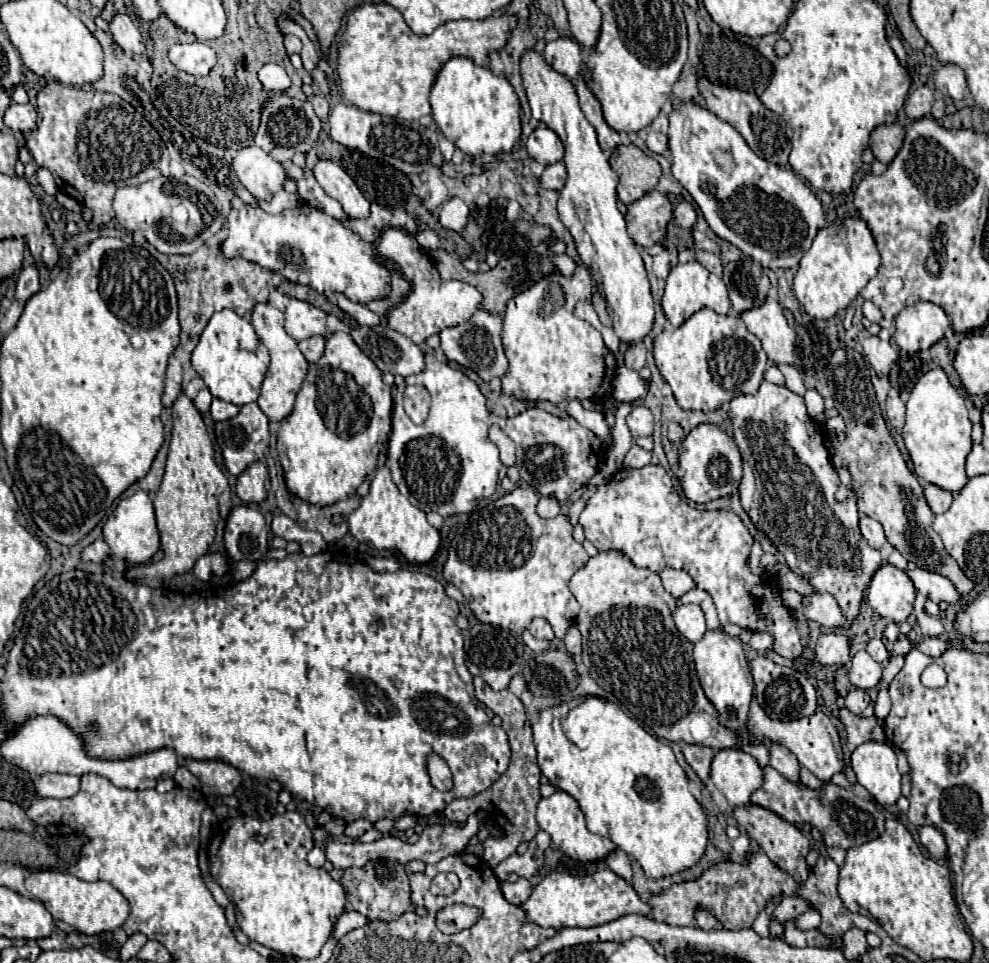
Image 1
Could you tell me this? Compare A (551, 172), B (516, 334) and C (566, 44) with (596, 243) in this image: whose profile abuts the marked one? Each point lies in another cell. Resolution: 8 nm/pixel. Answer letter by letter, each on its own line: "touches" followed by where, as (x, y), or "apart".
A: touches (565, 176)
B: touches (587, 269)
C: touches (554, 69)

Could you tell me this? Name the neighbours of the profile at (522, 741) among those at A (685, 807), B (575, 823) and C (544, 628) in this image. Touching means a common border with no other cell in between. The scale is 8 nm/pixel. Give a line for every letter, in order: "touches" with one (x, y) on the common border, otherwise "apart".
A: touches (535, 748)
B: touches (535, 814)
C: apart

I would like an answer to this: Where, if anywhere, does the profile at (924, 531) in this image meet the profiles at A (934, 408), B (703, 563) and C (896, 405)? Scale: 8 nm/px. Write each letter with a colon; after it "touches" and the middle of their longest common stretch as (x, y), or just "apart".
A: touches (917, 476)
B: apart
C: touches (884, 416)

